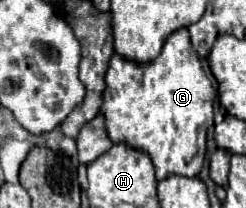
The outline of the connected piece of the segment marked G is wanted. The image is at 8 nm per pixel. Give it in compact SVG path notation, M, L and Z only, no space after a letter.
M185 27L171 33L159 53L159 57L147 65L139 65L135 61L123 59L121 55L115 53L109 63L105 83L107 83L107 89L103 93L101 113L105 115L107 133L113 143L127 143L135 149L149 153L159 181L169 175L185 175L185 177L199 175L203 161L205 161L205 151L207 151L205 119L213 117L213 101L215 101L217 93L211 85L211 79L203 71L197 51L193 51L193 47L191 47L189 31Z

